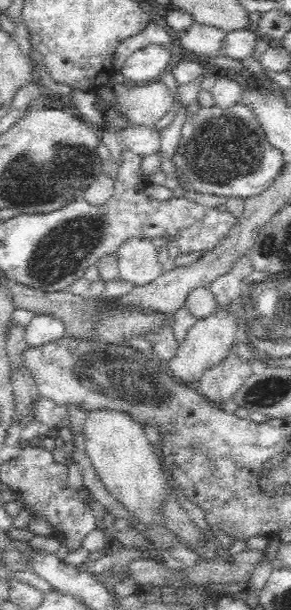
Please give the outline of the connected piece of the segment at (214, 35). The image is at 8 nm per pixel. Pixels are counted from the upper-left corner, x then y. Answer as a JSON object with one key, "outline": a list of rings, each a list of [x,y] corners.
{"outline":[[[193,22],[189,30],[179,36],[179,42],[173,46],[193,52],[203,60],[204,57],[216,58],[221,55],[221,44],[225,42],[225,32],[214,27]]]}

